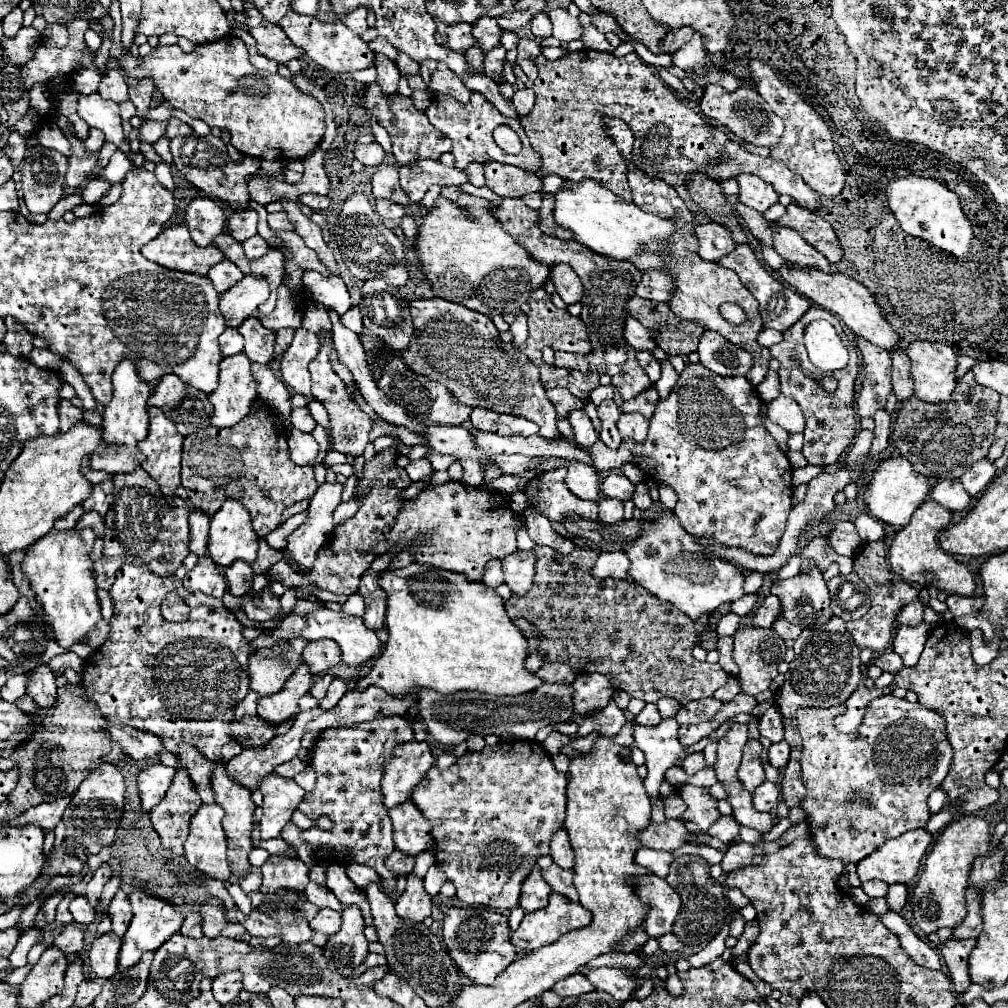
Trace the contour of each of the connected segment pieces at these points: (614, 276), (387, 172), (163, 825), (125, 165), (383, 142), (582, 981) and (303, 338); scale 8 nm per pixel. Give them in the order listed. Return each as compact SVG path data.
M504 197L500 203L494 203L492 213L498 221L502 221L502 227L506 227L506 231L518 239L518 243L524 243L526 251L530 253L530 257L534 257L534 261L540 261L548 267L556 263L568 263L568 267L580 277L584 287L580 319L586 323L590 341L598 341L602 345L616 345L624 337L624 321L628 315L624 299L630 299L634 295L642 273L634 269L632 263L610 261L610 257L602 257L592 249L586 249L586 245L578 241L562 241L558 237L544 235L538 229L538 211L526 207L522 199Z
M382 163L376 167L372 175L372 191L374 191L374 197L392 199L402 207L410 205L410 199L406 197L406 193L398 183L398 167L394 163Z
M178 771L166 793L166 797L150 811L150 821L156 833L164 839L164 845L182 855L182 843L188 837L188 825L192 815L202 805L198 793L186 771Z
M116 151L112 157L110 157L110 163L106 165L106 169L102 169L102 177L110 183L116 183L116 181L122 181L128 173L128 169L134 167L128 157L122 153L122 151Z
M370 116L370 119L374 119L374 121L376 121L376 125L378 125L378 133L374 133L374 131L372 131L376 142L383 147L385 152L392 153L392 143L387 131L379 124L378 120L374 116Z
M574 973L562 981L558 981L554 987L552 987L554 993L562 995L562 997L568 997L568 995L582 995L582 993L590 993L594 991L594 985L588 981L586 975L580 975L580 973Z
M298 329L294 333L292 345L286 349L280 365L282 381L292 387L296 393L310 395L310 373L308 365L318 355L318 337L306 329Z

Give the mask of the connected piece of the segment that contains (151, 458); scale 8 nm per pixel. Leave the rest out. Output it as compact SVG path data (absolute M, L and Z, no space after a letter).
M150 407L148 413L150 413L150 433L138 445L140 451L142 451L142 455L146 457L142 461L142 469L152 479L156 479L156 483L160 485L160 491L166 497L172 497L174 491L176 491L176 487L180 485L180 457L182 457L182 441L184 441L184 437L176 431L176 425L172 421L168 421L160 409Z

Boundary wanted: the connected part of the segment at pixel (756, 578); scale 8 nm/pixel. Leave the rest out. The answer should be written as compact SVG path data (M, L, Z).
M752 571L744 581L744 593L756 593L760 589L760 585L762 585L762 573Z

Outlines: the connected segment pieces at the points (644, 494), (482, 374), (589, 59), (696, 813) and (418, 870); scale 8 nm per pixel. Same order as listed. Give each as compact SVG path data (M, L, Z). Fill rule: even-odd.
M636 483L636 485L634 485L632 503L634 503L638 509L648 509L648 507L652 505L652 499L650 499L650 493L648 493L648 487L646 487L644 483Z
M438 297L412 301L410 313L414 321L410 345L396 353L382 349L382 355L396 355L414 373L444 383L454 395L462 397L464 405L524 417L536 423L540 427L540 435L548 439L560 435L556 429L556 409L546 399L538 367L532 365L518 347L500 339L492 319Z
M582 49L566 53L556 61L538 55L534 63L538 67L538 79L532 87L536 103L534 109L520 119L520 125L524 127L532 149L542 157L542 165L534 171L540 179L546 175L558 175L568 181L592 177L616 195L632 201L626 181L626 161L604 135L602 115L612 115L626 121L634 133L634 165L648 171L650 177L664 179L664 183L672 187L684 185L686 175L694 171L704 173L710 179L732 179L738 173L752 173L770 183L774 191L790 195L808 211L816 213L824 207L820 195L810 189L798 173L770 157L762 159L748 153L740 147L740 139L734 133L718 123L706 123L706 117L678 99L636 53L614 57L612 53Z
M686 783L684 787L680 787L680 797L686 803L686 811L680 817L682 823L692 821L702 831L708 831L708 827L714 821L718 821L718 817L720 817L720 811L716 807L718 799L714 799L710 795L710 789L708 787L696 787L696 785Z
M428 851L420 853L420 857L416 857L414 873L416 873L418 877L424 877L424 875L426 875L426 871L428 871L428 867L430 867L432 863L434 863L434 855L432 855L432 853L428 853Z

